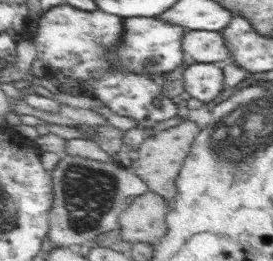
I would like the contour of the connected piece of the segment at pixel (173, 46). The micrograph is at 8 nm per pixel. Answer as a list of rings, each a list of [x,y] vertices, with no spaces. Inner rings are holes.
[[[132,17],[124,18],[124,38],[120,44],[120,50],[114,52],[112,58],[116,58],[116,65],[126,67],[134,73],[146,75],[162,75],[174,70],[184,60],[182,50],[182,38],[188,30],[182,26],[162,21],[158,17]]]

